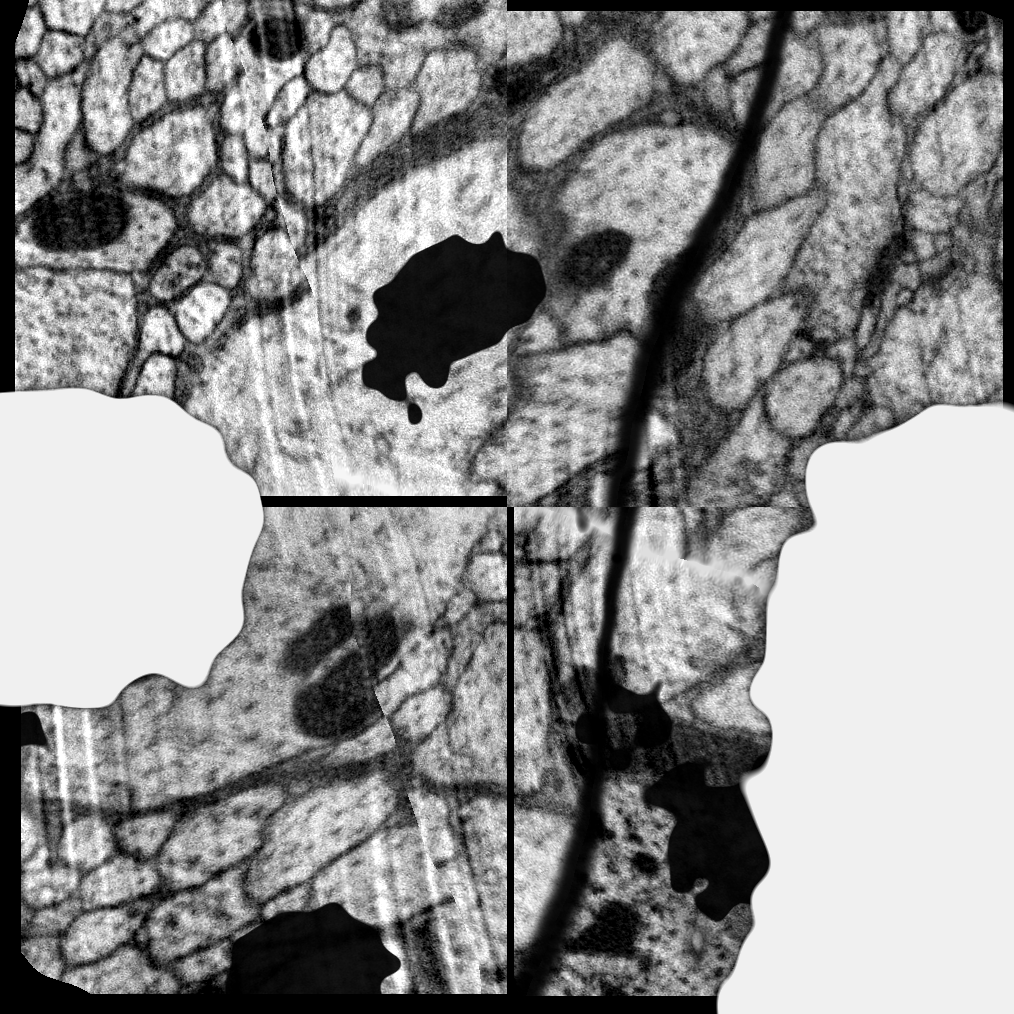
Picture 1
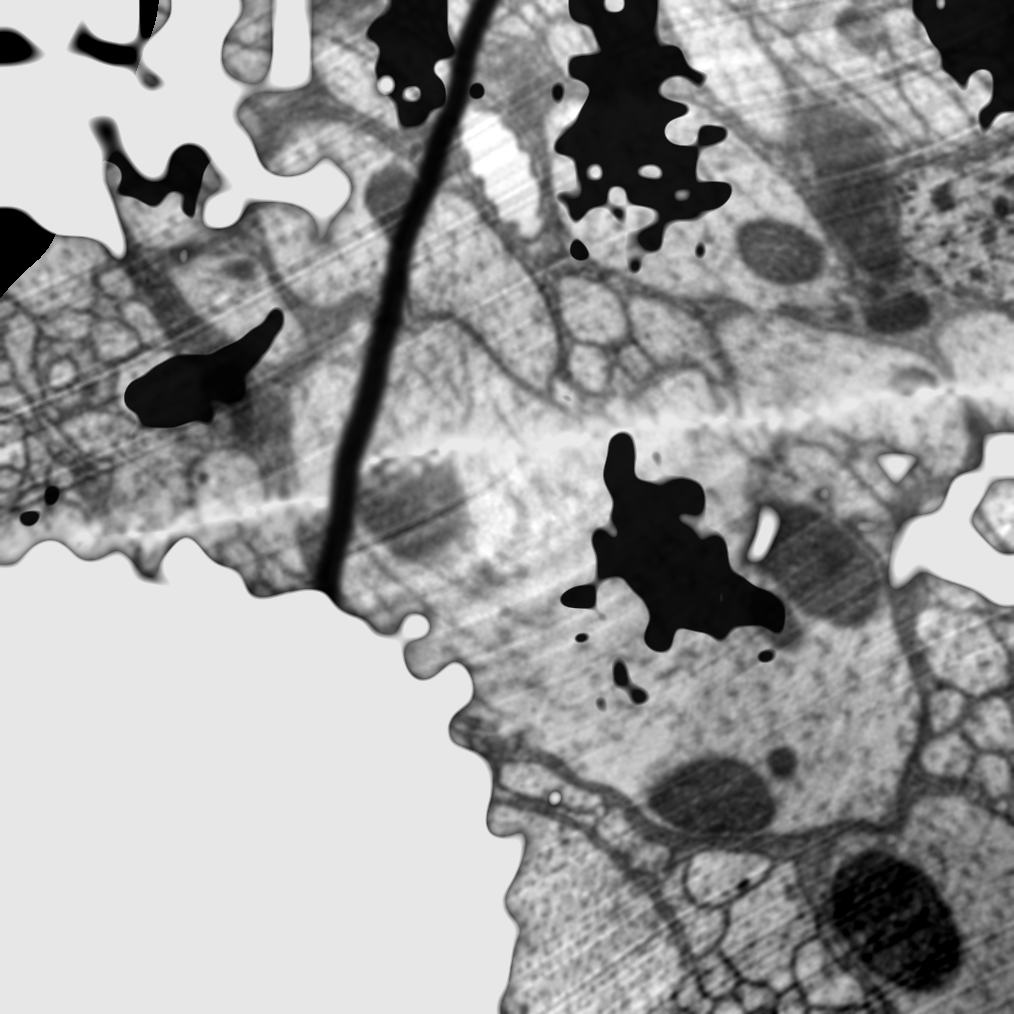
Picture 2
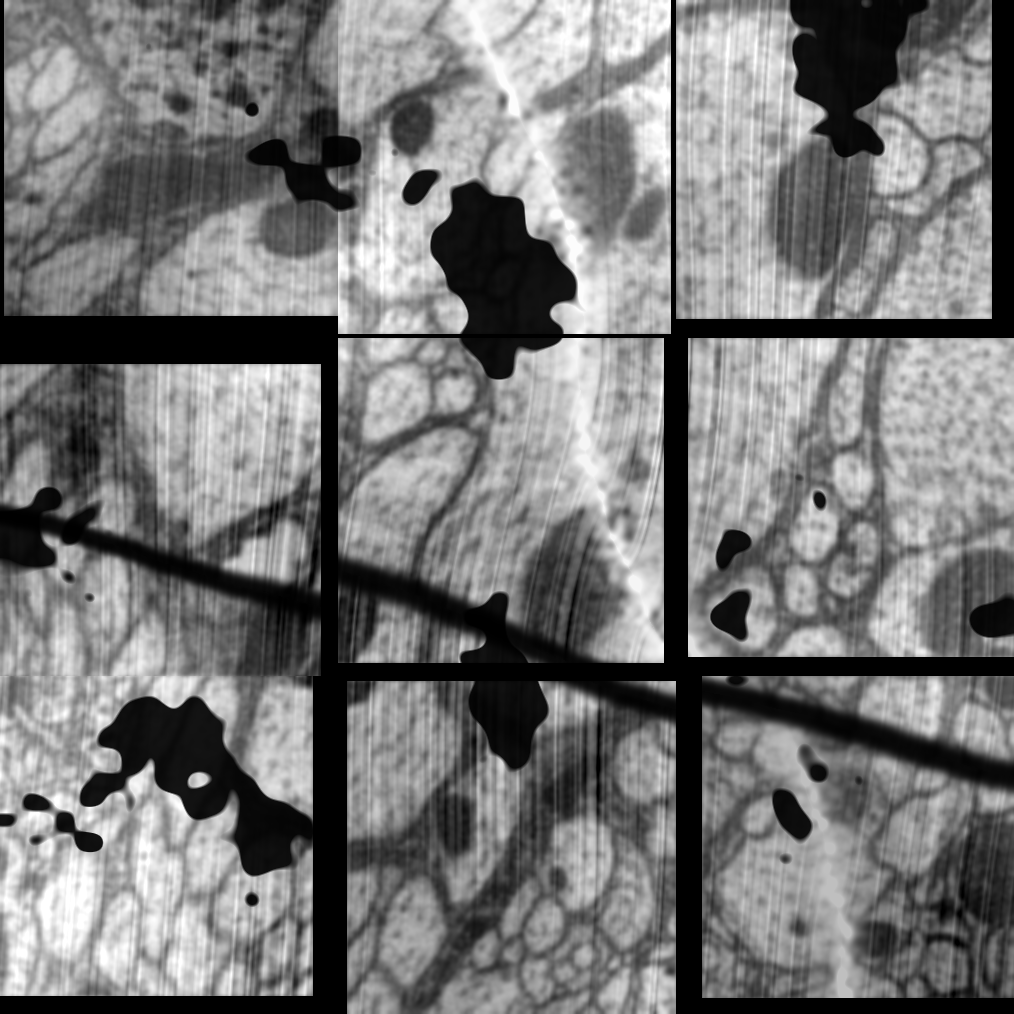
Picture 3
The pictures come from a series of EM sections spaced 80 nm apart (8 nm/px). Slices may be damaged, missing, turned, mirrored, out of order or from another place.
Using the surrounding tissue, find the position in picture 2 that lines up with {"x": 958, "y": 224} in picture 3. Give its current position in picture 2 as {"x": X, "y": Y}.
{"x": 643, "y": 927}

